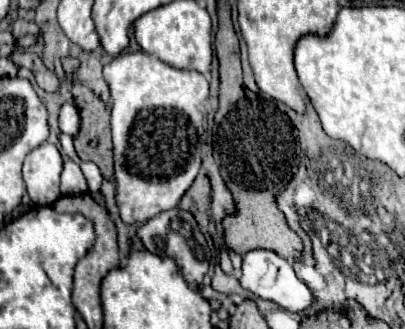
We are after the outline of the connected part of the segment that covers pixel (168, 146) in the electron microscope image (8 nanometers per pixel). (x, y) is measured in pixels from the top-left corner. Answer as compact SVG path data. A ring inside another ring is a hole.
M124 52L120 54L118 58L114 58L110 64L104 66L104 80L108 82L108 90L110 90L110 128L112 128L112 142L114 142L114 178L116 178L116 194L114 194L114 200L116 200L116 206L118 206L118 212L120 212L120 218L126 222L126 224L142 224L146 220L150 220L152 216L158 216L160 212L164 210L170 210L170 208L176 208L182 200L182 196L186 194L186 190L192 186L194 178L198 176L200 172L200 148L196 148L198 144L198 132L202 132L202 114L198 110L198 106L208 98L208 80L204 76L200 76L198 72L184 72L184 70L178 70L178 68L172 68L164 62L160 62L156 56L150 56L146 52Z

